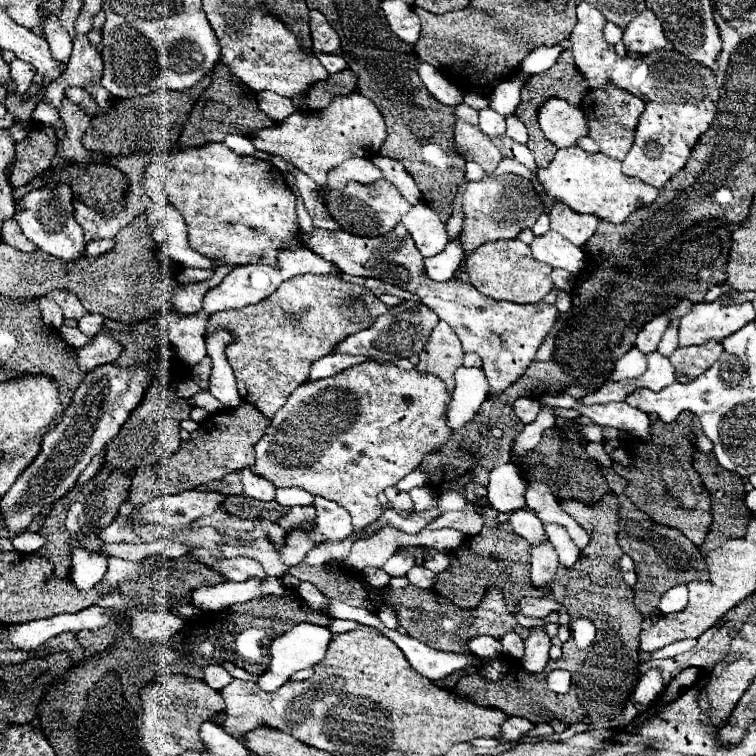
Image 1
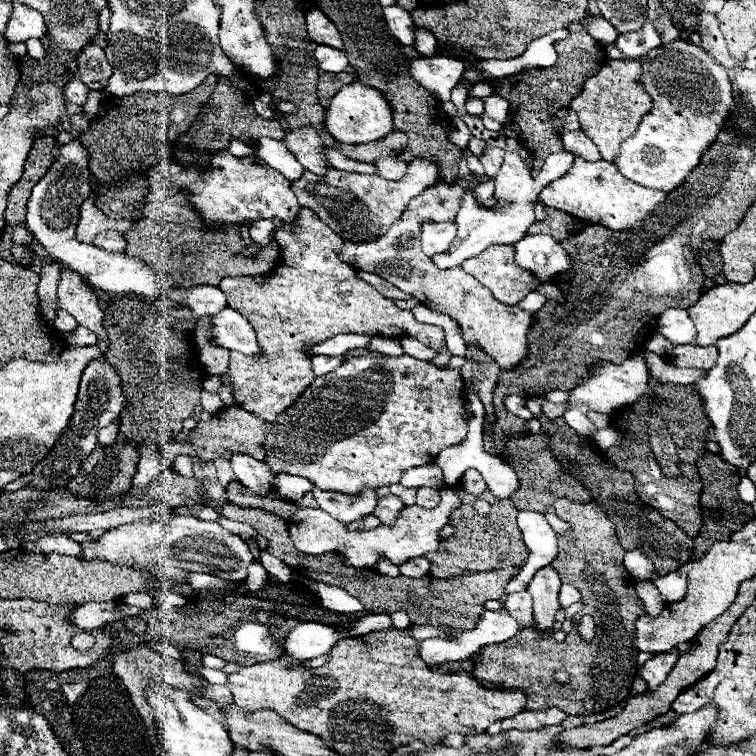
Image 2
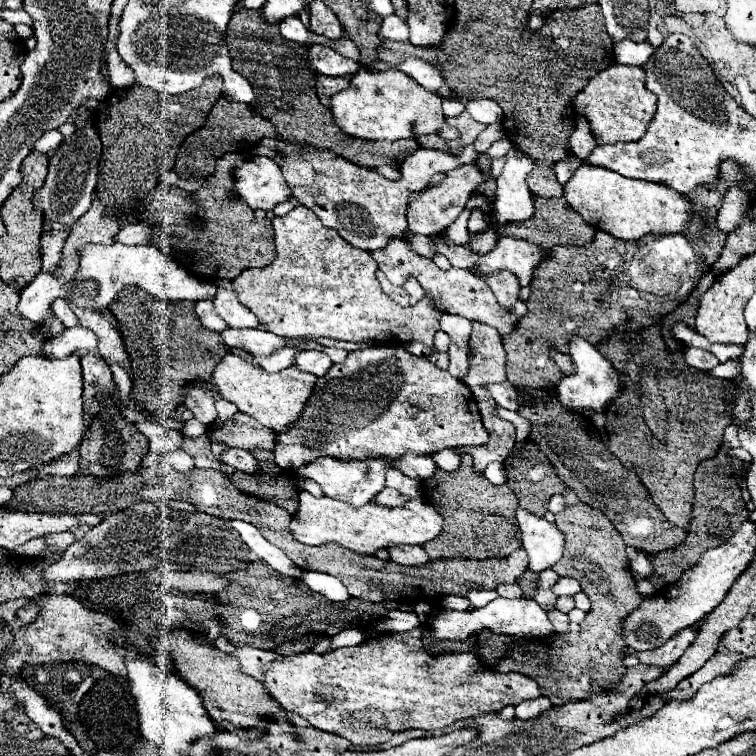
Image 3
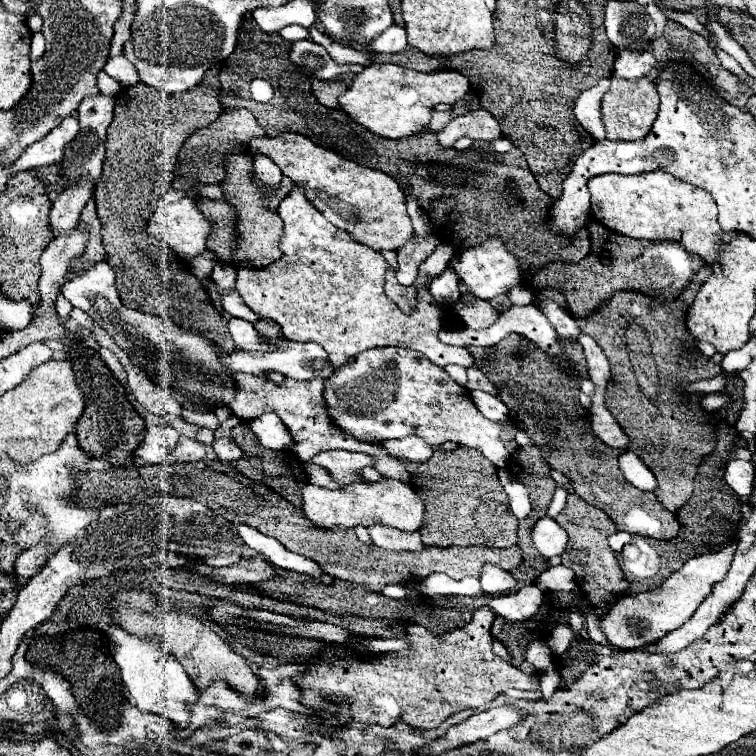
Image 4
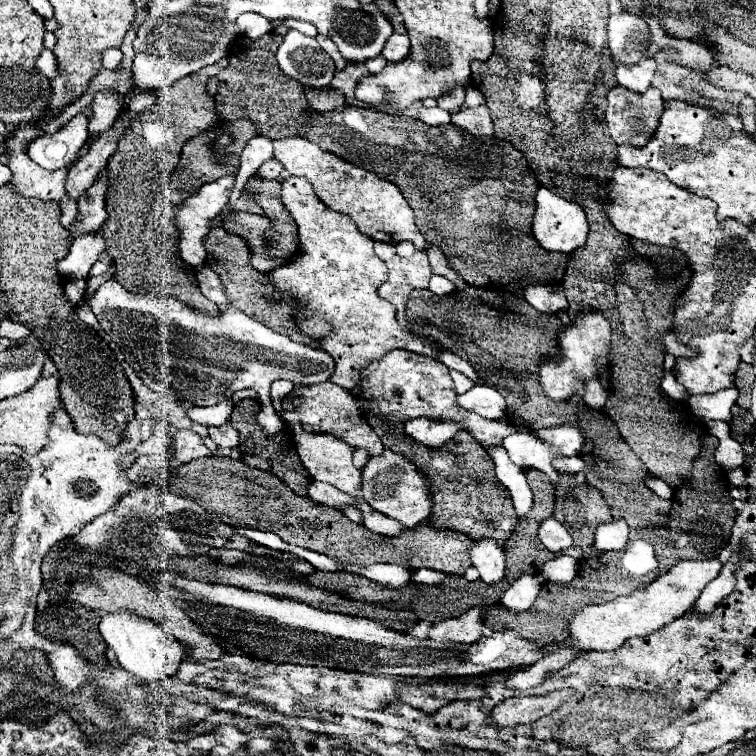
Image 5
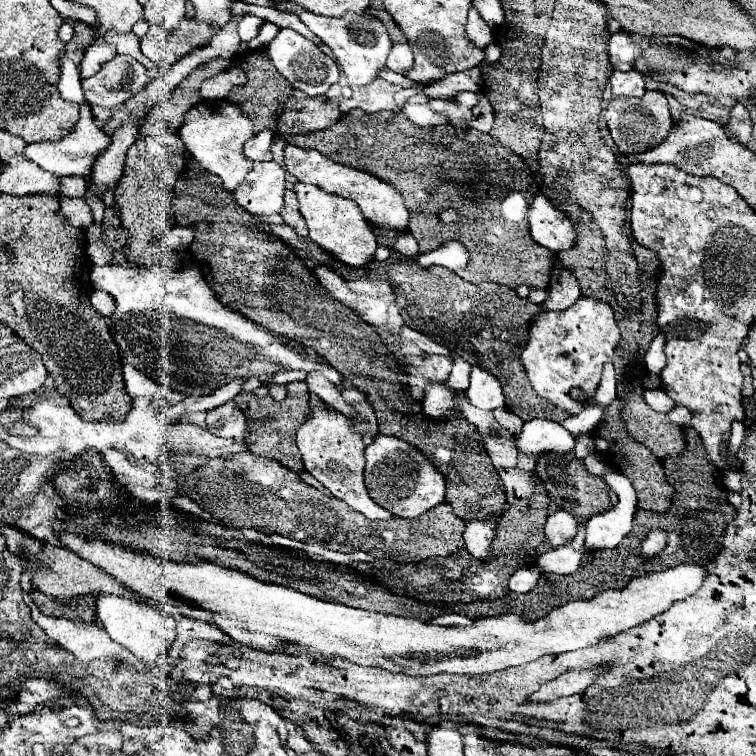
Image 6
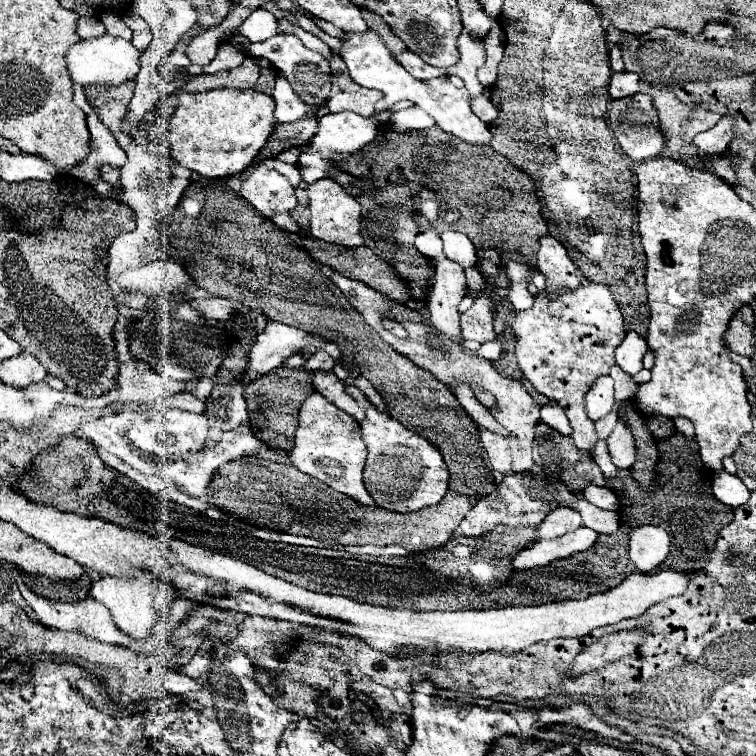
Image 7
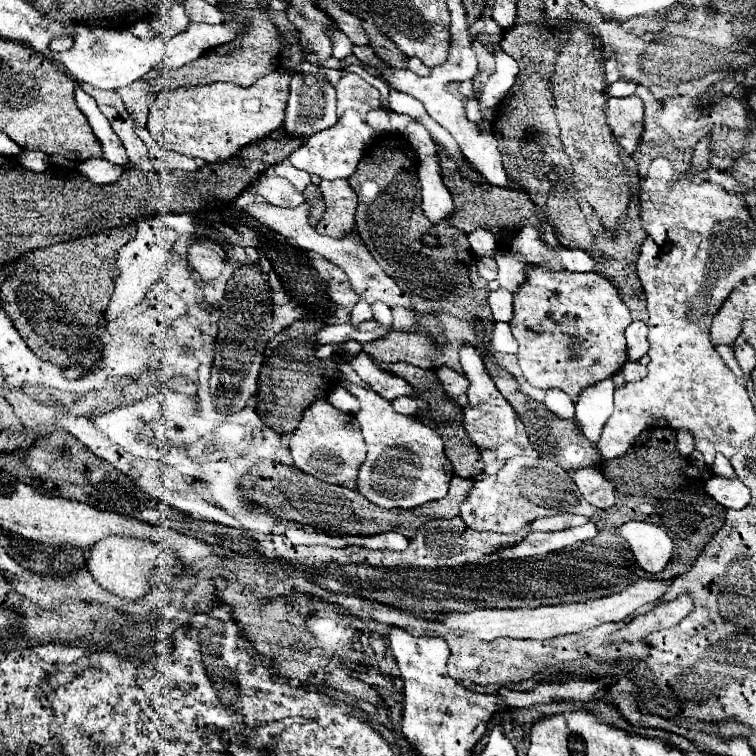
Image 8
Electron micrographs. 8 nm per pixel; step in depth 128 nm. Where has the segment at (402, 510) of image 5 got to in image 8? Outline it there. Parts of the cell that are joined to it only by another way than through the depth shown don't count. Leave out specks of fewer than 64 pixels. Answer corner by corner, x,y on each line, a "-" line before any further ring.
340,370
336,378
344,390
360,400
356,418
368,446
368,456
358,474
358,492
380,508
416,508
424,502
444,498
452,478
452,464
448,464
444,456
442,438
412,416
398,414
392,404
376,396
376,392
348,382

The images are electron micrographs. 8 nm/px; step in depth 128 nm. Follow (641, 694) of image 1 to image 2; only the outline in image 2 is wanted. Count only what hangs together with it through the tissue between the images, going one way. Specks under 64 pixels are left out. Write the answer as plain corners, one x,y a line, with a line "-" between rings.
672,652
672,654
658,654
656,658
648,660
642,666
640,676
646,680
648,692
656,692
656,688
666,680
666,676
670,674
670,670
674,668
676,660
678,660
676,652

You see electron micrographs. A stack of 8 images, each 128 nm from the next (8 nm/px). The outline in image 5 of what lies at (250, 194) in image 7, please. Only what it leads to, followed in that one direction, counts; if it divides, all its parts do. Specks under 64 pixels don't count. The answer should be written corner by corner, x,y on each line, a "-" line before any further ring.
270,158
266,160
260,168
258,168
258,174
267,180
276,180
280,178
282,172
282,164
276,160
276,158

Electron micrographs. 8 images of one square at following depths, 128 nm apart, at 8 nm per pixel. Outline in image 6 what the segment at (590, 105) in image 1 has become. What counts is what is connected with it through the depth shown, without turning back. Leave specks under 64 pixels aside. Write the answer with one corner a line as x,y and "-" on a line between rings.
648,90
642,98
620,96
620,98
610,100
608,108
604,110
604,120
610,130
612,140
616,142
622,154
638,154
638,152
646,152
654,148
668,136
672,128
672,118
670,118
666,96
658,90

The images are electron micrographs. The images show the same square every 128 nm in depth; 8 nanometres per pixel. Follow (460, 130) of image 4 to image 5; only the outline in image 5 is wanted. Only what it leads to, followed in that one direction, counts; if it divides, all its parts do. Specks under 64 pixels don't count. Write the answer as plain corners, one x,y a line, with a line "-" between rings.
488,106
460,110
460,112
452,114
452,124
472,136
492,136
494,134

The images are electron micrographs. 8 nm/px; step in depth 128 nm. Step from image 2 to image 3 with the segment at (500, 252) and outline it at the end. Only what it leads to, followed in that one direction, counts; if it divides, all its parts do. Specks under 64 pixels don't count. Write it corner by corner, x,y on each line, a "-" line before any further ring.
472,268
472,272
476,276
480,276
490,290
494,292
494,296
498,298
498,304
504,308
514,308
516,300
518,300
518,292
520,292
520,282
518,278
508,272
508,270
498,270
498,272
490,272
490,274
482,274
478,268

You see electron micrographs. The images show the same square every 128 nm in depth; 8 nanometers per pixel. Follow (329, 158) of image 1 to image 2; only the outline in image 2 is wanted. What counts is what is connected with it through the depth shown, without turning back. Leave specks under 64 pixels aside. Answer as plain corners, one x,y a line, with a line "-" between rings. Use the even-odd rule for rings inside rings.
352,82
344,86
330,102
326,118
324,118
326,132
340,144
366,144
384,138
390,134
392,128
392,110
388,108
386,98
382,92
370,86
362,86
360,82
-
288,128
282,142
308,172
314,172
316,176
326,174
326,168
330,166
324,158
328,146
324,146
320,134
306,134
306,128

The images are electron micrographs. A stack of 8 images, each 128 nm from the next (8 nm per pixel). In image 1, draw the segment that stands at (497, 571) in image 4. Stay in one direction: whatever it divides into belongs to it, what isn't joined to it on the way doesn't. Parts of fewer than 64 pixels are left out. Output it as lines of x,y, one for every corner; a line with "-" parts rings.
546,596
546,598
524,598
524,600
520,600
518,612
524,614
524,616
546,618
552,612
560,612
560,608
562,606
552,596

